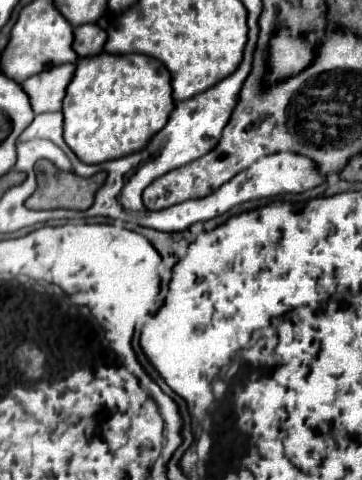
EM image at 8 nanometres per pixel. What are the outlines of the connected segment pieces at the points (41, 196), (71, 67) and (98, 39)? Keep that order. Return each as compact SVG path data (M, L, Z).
M47 160L35 164L37 190L27 198L25 206L33 210L87 210L97 190L103 186L107 174L99 172L91 178L81 178L73 172L63 172Z
M61 64L27 78L21 86L25 88L33 112L57 112L65 98L65 90L75 74L75 64Z
M85 24L81 28L75 28L73 50L77 52L79 58L89 58L89 56L101 54L105 42L107 42L107 34L97 24Z

